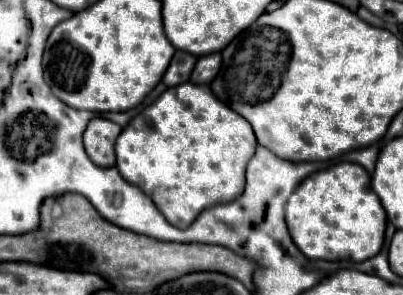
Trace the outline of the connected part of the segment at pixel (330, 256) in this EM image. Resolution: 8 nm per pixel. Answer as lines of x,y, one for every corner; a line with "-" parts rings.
349,161
309,175
289,197
285,219
299,251
309,259
323,261
367,261
375,257
383,247
387,227
385,209
371,191
369,173

